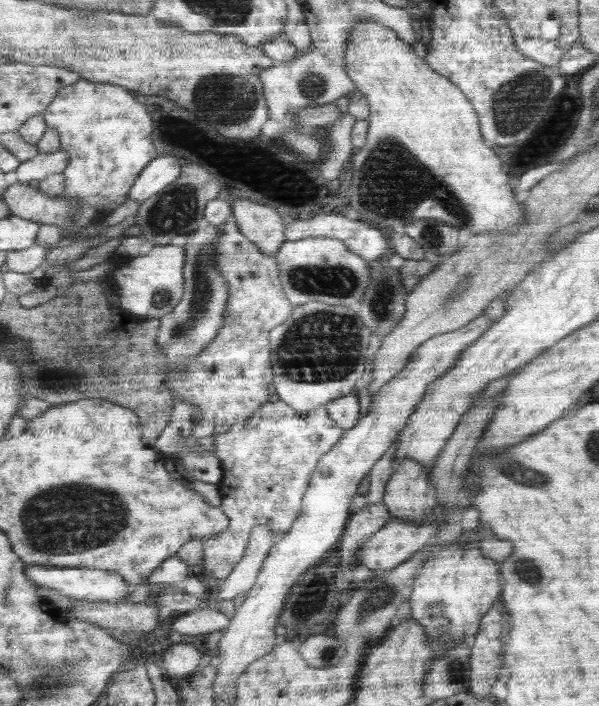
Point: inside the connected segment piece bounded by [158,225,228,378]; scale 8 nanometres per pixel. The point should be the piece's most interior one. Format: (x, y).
(197, 319)

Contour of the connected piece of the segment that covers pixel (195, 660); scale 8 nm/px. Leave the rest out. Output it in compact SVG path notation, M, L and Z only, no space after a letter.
M173 643L163 656L162 666L167 670L167 676L177 682L196 672L202 662L198 648L192 643Z

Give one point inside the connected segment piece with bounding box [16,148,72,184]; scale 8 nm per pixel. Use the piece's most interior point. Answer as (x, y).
(46, 164)

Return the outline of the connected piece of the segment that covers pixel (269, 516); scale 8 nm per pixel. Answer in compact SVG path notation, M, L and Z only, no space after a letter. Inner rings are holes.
M280 399L263 404L250 419L232 426L230 431L212 436L214 454L221 460L223 467L219 490L223 500L220 508L227 514L230 523L220 535L202 541L204 551L202 565L205 576L224 580L232 572L234 566L244 556L250 531L254 526L270 527L274 533L280 535L280 538L290 531L290 527L294 526L294 522L302 514L304 496L310 488L310 482L314 472L318 470L322 456L343 438L343 431L343 428L336 425L335 421L328 416L328 410L324 406L302 414Z

